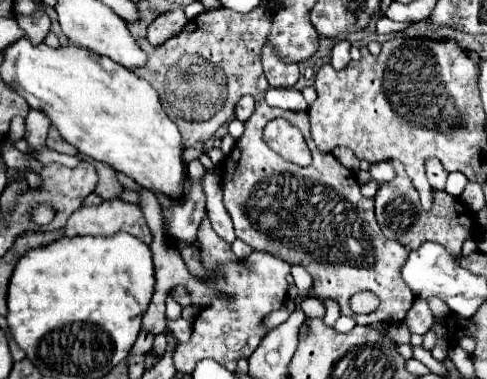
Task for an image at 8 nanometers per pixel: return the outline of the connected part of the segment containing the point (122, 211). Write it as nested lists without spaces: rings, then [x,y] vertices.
[[[121,199],[103,201],[99,207],[79,207],[79,211],[75,211],[65,225],[67,237],[75,235],[111,237],[119,231],[127,231],[129,235],[143,239],[145,243],[151,243],[151,231],[145,223],[141,207]]]

